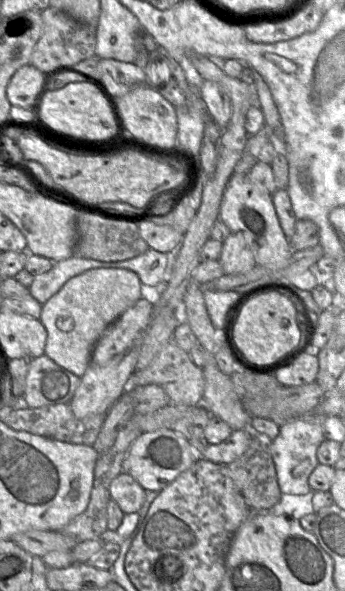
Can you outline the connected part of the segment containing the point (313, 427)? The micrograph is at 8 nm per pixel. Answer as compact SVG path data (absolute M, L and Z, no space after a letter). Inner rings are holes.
M303 417L288 421L280 426L278 436L272 440L273 457L277 481L282 494L305 495L310 491L308 479L319 464L317 448L325 439L322 419L324 417Z

